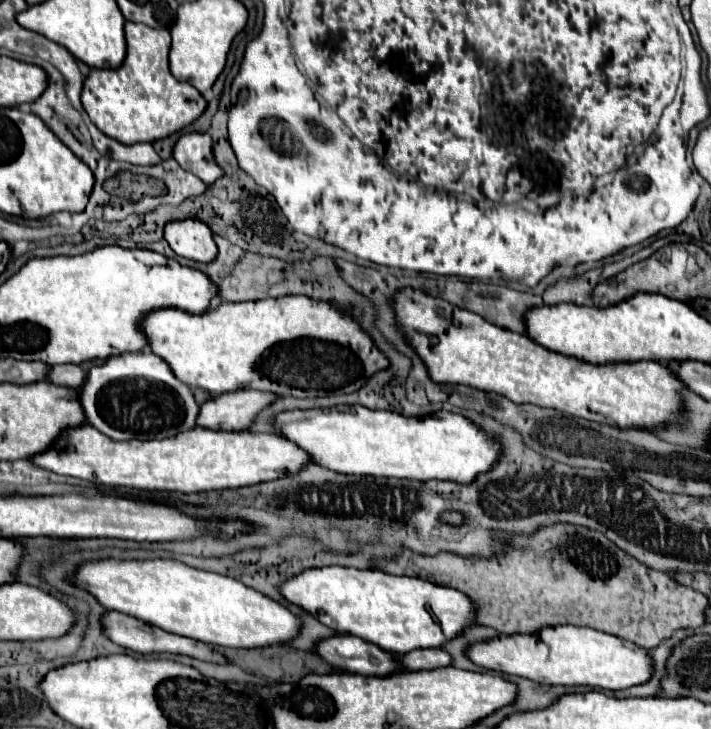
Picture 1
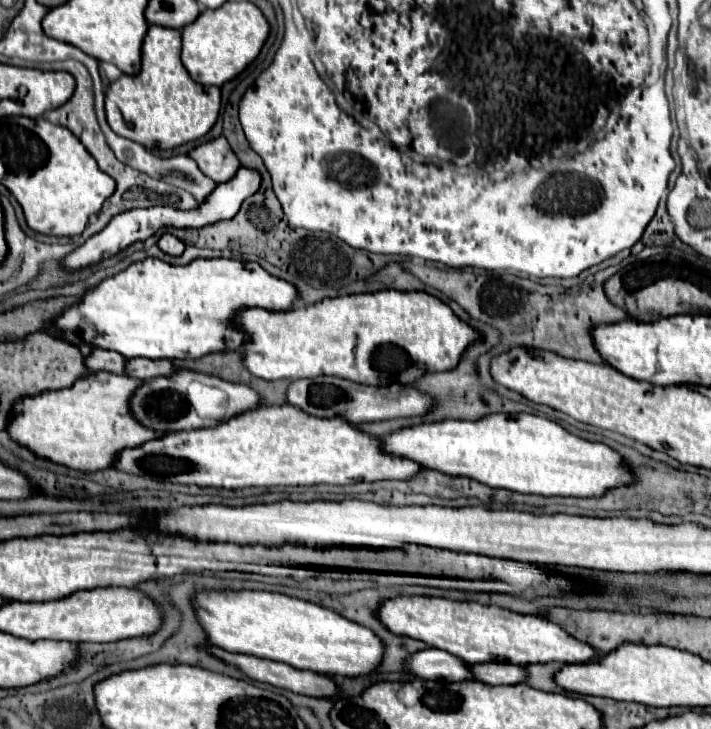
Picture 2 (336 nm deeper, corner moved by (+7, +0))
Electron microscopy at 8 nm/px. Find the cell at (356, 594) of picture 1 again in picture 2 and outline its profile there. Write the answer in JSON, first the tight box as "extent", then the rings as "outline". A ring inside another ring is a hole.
{"extent":[376,596,596,666],"outline":[[[394,596],[380,602],[376,608],[376,620],[380,620],[392,634],[412,636],[414,640],[444,650],[466,664],[506,662],[526,666],[550,660],[574,664],[596,658],[588,644],[572,640],[572,636],[568,636],[556,624],[540,616],[516,614],[500,606],[482,606],[478,602],[458,602],[436,596]]]}

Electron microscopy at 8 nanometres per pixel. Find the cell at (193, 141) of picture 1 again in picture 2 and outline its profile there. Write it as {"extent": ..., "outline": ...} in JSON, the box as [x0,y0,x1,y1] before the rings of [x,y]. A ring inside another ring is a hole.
{"extent":[190,136,240,184],"outline":[[[218,136],[196,146],[194,150],[190,150],[190,158],[208,178],[212,178],[218,184],[230,180],[240,168],[240,162],[236,154],[230,150],[228,140],[224,136]]]}

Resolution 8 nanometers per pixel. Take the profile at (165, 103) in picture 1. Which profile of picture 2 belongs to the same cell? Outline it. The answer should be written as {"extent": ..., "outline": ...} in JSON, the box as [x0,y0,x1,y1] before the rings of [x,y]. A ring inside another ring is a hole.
{"extent":[106,26,220,148],"outline":[[[148,26],[148,32],[142,42],[142,68],[138,74],[128,76],[122,74],[118,80],[114,80],[106,90],[106,120],[110,128],[132,142],[138,142],[146,148],[176,148],[186,142],[202,138],[216,122],[220,112],[220,88],[216,86],[202,86],[196,84],[188,72],[182,68],[180,62],[180,30],[174,28],[160,28],[160,26]]]}

